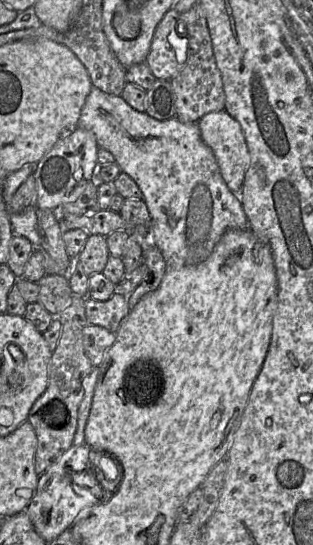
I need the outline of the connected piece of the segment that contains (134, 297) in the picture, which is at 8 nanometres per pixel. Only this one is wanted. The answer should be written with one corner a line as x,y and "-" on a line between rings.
155,245
143,249
142,263
146,266
146,274
136,289
128,296
130,308
133,308
146,294
156,290
166,273
167,262

